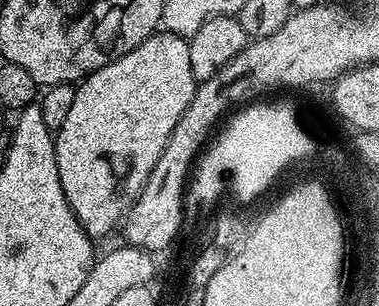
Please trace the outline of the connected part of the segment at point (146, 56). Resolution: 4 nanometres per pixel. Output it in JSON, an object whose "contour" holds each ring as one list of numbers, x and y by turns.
{"contour":[[158,31,139,43,135,51,127,51,127,55,108,61,76,86,67,120,55,131,55,162,67,203,88,234,109,233,122,224,155,163,159,163,159,155,163,155,163,147,167,147,167,139,171,139,179,115,187,111,187,103,191,103,198,84,191,71,188,40,174,33]]}

